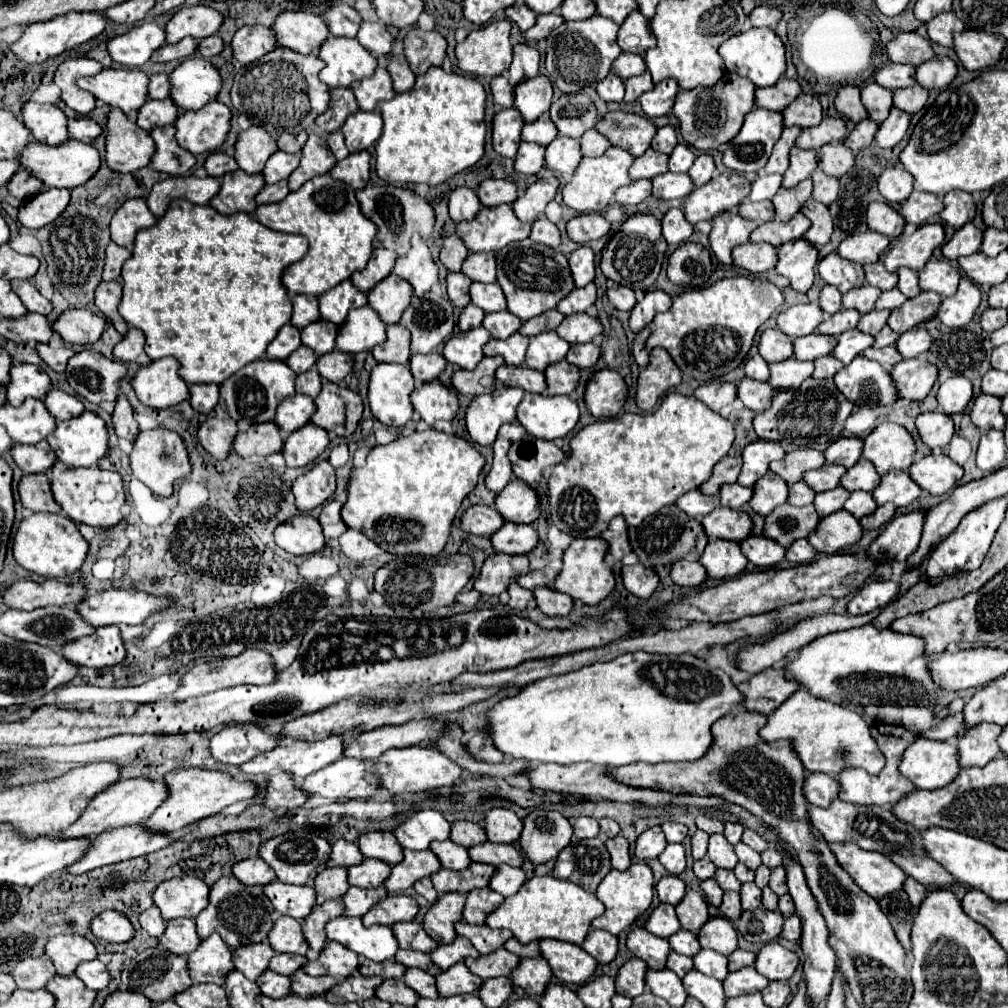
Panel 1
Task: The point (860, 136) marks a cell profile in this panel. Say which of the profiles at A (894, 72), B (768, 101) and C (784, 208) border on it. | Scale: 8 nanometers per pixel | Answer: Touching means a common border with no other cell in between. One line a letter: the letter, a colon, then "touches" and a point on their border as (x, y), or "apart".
A: apart
B: apart
C: apart

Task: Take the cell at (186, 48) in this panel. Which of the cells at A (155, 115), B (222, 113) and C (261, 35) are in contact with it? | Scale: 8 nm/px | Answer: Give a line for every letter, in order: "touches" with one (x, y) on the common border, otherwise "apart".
A: apart
B: apart
C: apart

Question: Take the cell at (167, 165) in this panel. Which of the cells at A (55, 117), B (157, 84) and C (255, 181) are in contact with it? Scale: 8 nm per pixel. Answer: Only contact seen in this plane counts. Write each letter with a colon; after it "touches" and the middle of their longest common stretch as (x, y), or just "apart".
A: apart
B: apart
C: apart

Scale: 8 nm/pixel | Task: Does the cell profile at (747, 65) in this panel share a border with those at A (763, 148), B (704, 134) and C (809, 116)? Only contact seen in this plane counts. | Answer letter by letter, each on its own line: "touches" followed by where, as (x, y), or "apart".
A: apart
B: touches (744, 77)
C: apart

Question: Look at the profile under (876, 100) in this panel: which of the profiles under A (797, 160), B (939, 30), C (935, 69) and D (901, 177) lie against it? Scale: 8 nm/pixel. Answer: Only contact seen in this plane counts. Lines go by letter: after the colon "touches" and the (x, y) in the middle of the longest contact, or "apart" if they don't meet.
A: apart
B: apart
C: apart
D: apart

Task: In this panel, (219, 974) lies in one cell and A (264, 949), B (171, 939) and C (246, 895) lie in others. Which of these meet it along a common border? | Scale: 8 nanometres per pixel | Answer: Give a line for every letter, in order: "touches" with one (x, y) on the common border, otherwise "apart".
A: touches (232, 960)
B: touches (194, 949)
C: touches (221, 939)

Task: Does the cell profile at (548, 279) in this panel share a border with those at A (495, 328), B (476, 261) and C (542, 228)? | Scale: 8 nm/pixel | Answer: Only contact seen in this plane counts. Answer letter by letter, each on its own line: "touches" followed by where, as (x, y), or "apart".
A: touches (514, 314)
B: touches (496, 266)
C: touches (542, 243)

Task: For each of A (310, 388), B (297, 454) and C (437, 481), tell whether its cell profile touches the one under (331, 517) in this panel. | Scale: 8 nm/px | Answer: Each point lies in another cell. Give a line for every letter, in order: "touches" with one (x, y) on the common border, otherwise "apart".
A: apart
B: apart
C: touches (343, 519)

